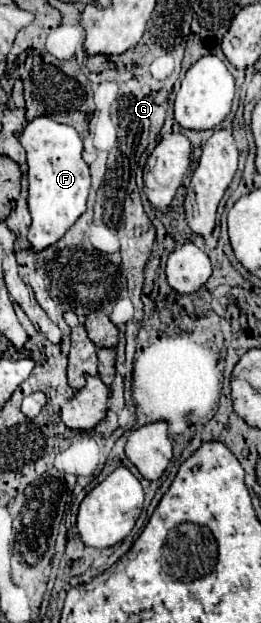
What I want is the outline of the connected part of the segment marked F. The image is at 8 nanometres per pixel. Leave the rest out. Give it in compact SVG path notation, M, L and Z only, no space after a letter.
M36 117L24 127L20 143L28 155L28 209L32 215L28 241L34 251L42 251L54 245L86 211L90 171L82 159L82 139L70 125Z

